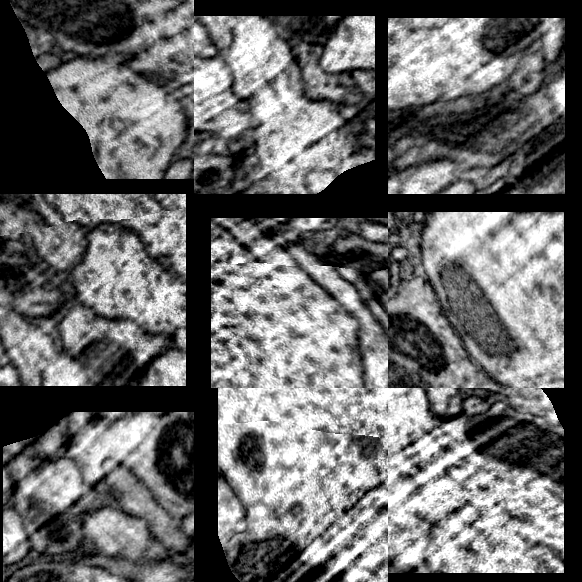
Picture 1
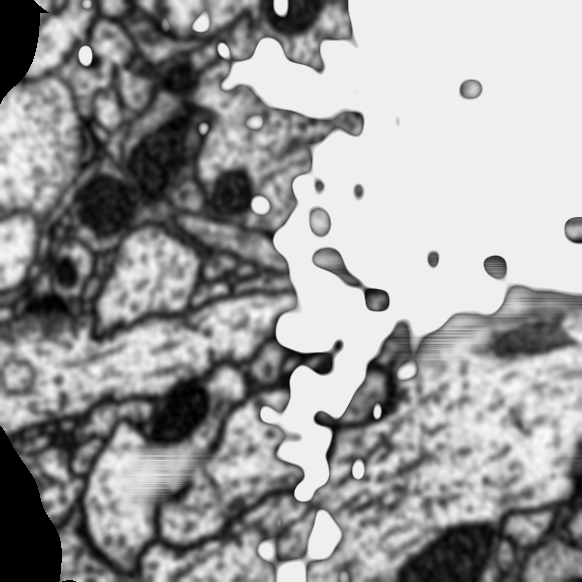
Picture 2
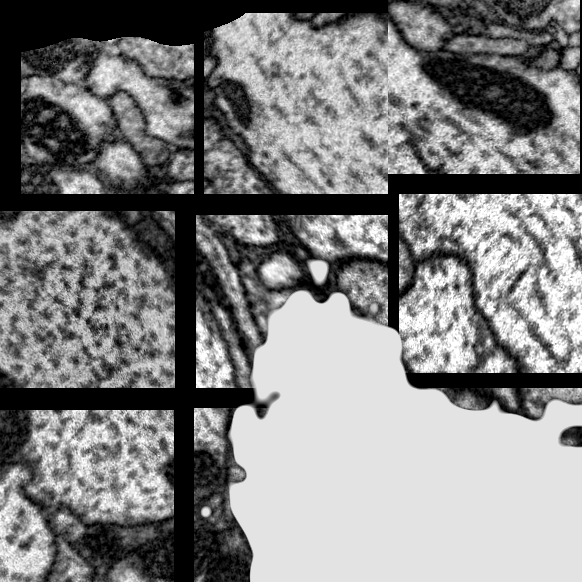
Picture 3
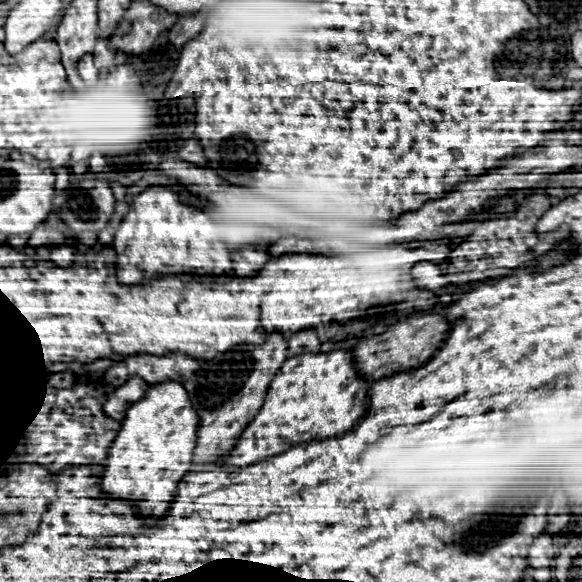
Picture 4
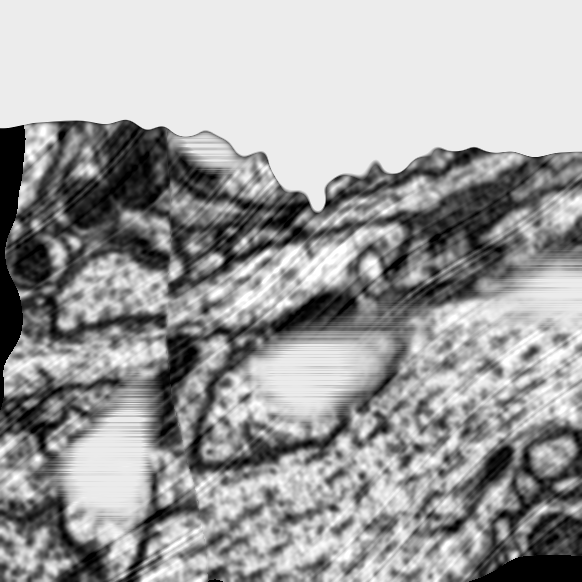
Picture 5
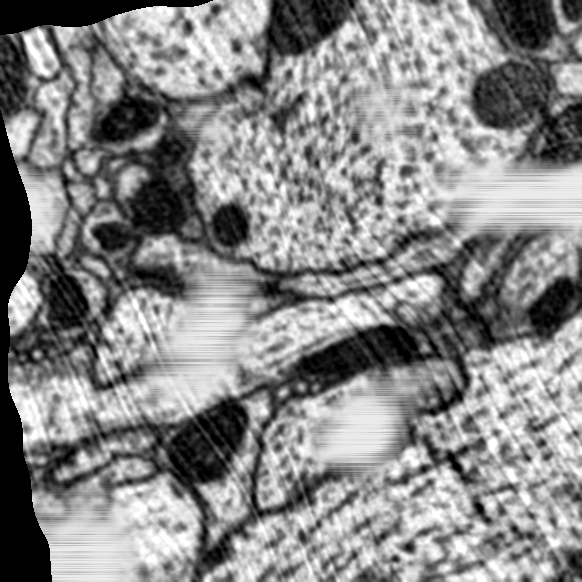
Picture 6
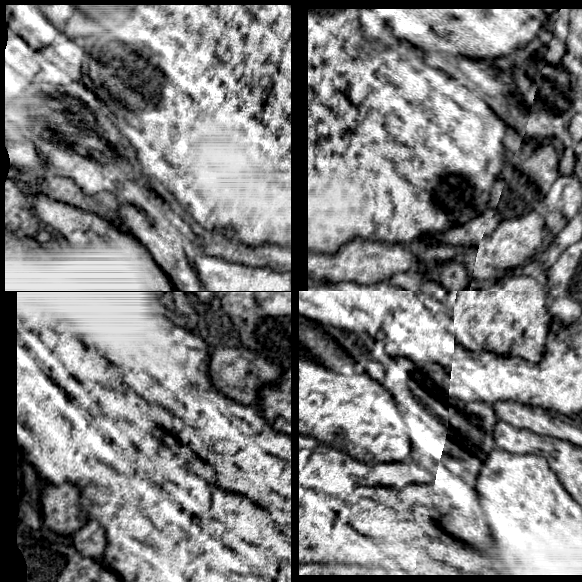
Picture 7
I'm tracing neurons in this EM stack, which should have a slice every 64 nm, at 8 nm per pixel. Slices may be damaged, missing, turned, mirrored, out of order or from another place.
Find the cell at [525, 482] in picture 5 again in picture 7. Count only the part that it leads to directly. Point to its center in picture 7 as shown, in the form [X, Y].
[90, 541]

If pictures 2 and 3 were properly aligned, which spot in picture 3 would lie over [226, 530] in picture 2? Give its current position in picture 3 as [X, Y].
[505, 344]

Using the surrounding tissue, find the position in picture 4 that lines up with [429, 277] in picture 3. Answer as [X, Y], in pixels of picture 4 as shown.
[344, 397]

